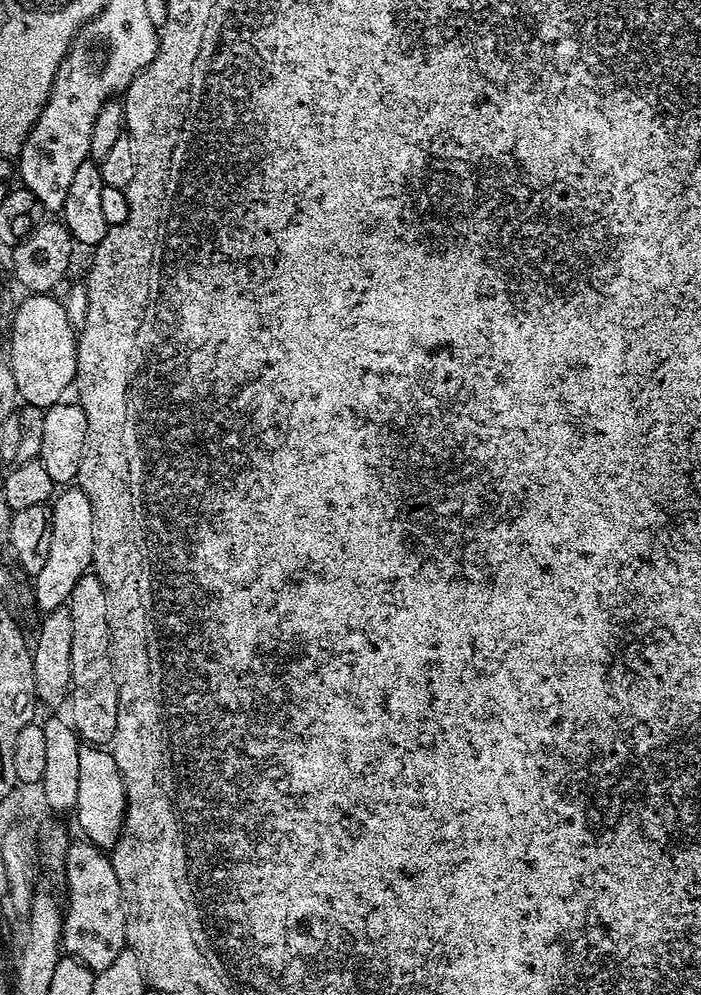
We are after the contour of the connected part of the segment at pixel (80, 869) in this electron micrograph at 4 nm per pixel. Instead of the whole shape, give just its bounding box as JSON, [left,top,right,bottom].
[62,838,126,973]

